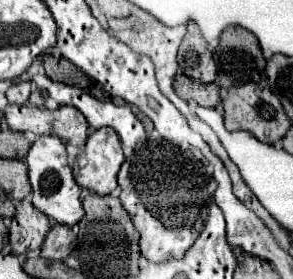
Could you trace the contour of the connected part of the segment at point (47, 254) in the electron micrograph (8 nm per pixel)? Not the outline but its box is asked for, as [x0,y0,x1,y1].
[41,224,75,260]

